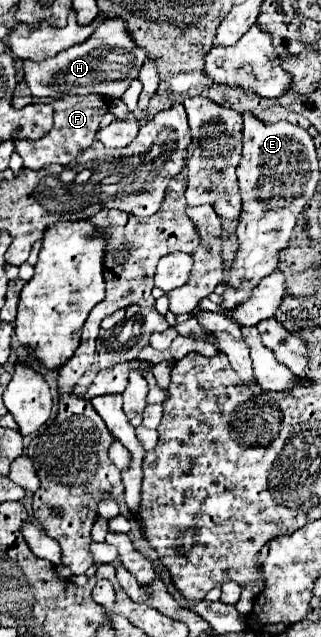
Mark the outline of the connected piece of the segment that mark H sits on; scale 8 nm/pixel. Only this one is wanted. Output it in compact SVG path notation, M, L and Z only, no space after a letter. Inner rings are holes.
M110 18L98 26L98 30L82 44L76 44L42 62L24 60L24 80L30 86L32 96L62 98L66 94L102 94L106 98L120 98L130 82L138 76L146 60L146 50L134 44L130 30L122 18Z

